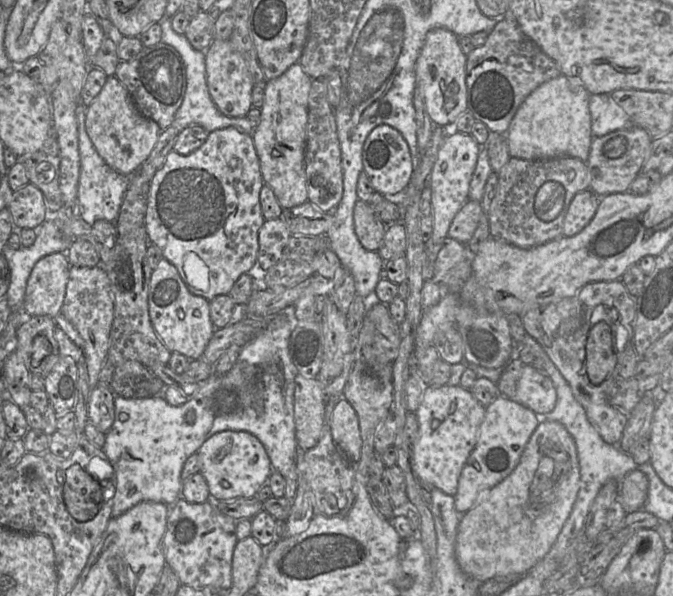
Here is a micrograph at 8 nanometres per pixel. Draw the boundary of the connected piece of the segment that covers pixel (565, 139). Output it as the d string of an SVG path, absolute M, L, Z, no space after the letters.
M563 74L540 85L520 105L505 134L509 155L522 160L572 157L586 163L593 140L589 99L590 93L577 78Z

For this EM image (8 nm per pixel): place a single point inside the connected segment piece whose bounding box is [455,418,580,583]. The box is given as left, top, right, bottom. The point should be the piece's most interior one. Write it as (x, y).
(513, 527)

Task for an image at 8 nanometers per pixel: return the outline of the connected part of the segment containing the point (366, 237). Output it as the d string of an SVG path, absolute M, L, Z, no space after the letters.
M364 201L354 206L354 228L361 245L369 251L378 251L387 228L375 211Z

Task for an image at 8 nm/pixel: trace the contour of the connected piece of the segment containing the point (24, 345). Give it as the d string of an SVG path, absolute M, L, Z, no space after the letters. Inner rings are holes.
M27 316L17 329L17 347L16 352L22 359L25 367L33 375L45 377L48 373L41 369L40 362L34 361L31 354L31 348L34 338L37 335L45 336L51 344L51 354L58 355L58 343L54 338L54 329L56 323L53 318L49 316Z

